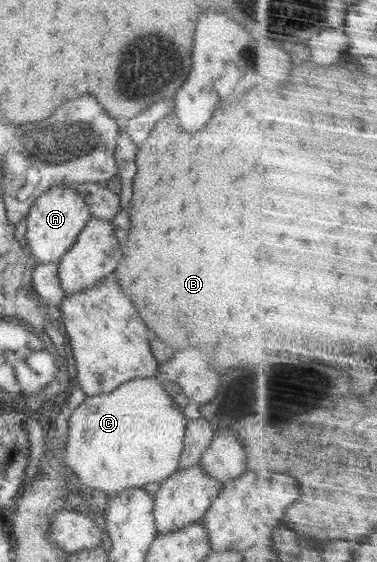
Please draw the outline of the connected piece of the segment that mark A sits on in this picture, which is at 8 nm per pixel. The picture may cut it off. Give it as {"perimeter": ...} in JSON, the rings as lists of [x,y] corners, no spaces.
{"perimeter":[[[79,184],[74,185],[53,185],[39,195],[35,202],[31,205],[27,218],[26,238],[31,253],[37,257],[37,264],[59,263],[60,258],[75,244],[77,236],[81,234],[81,230],[87,224],[87,221],[92,217],[89,205],[85,201],[85,197],[75,189]]]}

